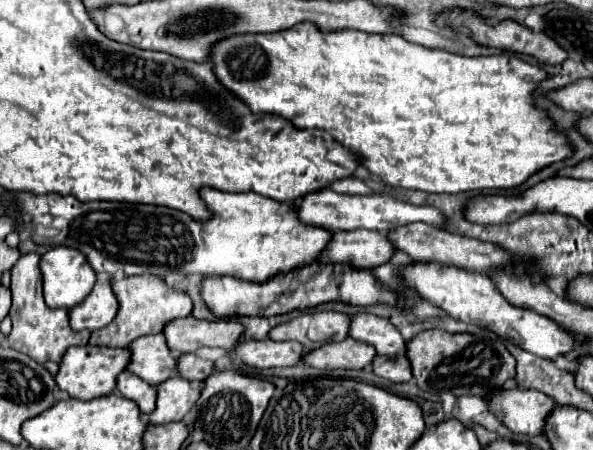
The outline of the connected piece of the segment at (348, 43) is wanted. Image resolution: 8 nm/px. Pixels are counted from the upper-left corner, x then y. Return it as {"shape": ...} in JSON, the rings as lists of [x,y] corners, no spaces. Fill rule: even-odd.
{"shape":[[[304,21],[284,31],[276,33],[244,33],[244,35],[230,35],[216,41],[210,47],[208,61],[214,67],[214,75],[222,87],[226,87],[234,97],[244,101],[252,113],[274,113],[280,117],[290,119],[300,129],[324,129],[328,131],[334,141],[344,145],[346,149],[358,155],[362,167],[366,167],[372,175],[378,175],[384,185],[388,187],[402,187],[402,189],[418,189],[426,193],[464,193],[464,191],[482,191],[482,189],[512,189],[522,185],[532,173],[538,169],[566,159],[572,151],[566,143],[564,135],[558,135],[552,127],[548,115],[536,109],[532,101],[532,91],[536,89],[538,81],[546,77],[546,71],[524,63],[514,55],[490,55],[490,57],[462,57],[442,49],[426,49],[416,43],[408,43],[400,37],[392,35],[376,35],[364,33],[356,29],[336,29],[336,31],[322,31],[316,23]]]}

